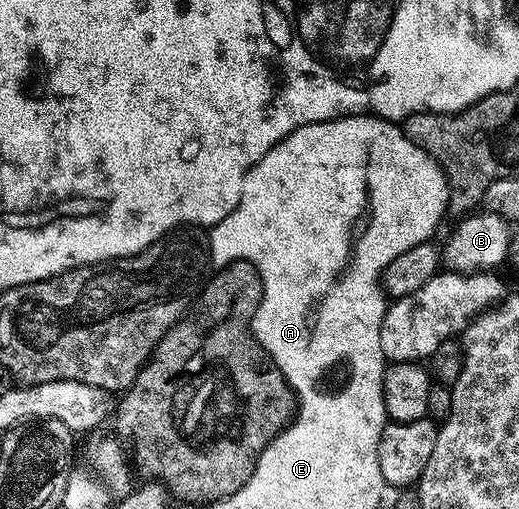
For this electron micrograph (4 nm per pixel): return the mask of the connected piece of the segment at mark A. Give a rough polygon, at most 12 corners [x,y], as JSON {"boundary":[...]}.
{"boundary":[[315,121],[244,176],[210,261],[299,396],[384,389],[382,274],[448,181],[397,122]]}

